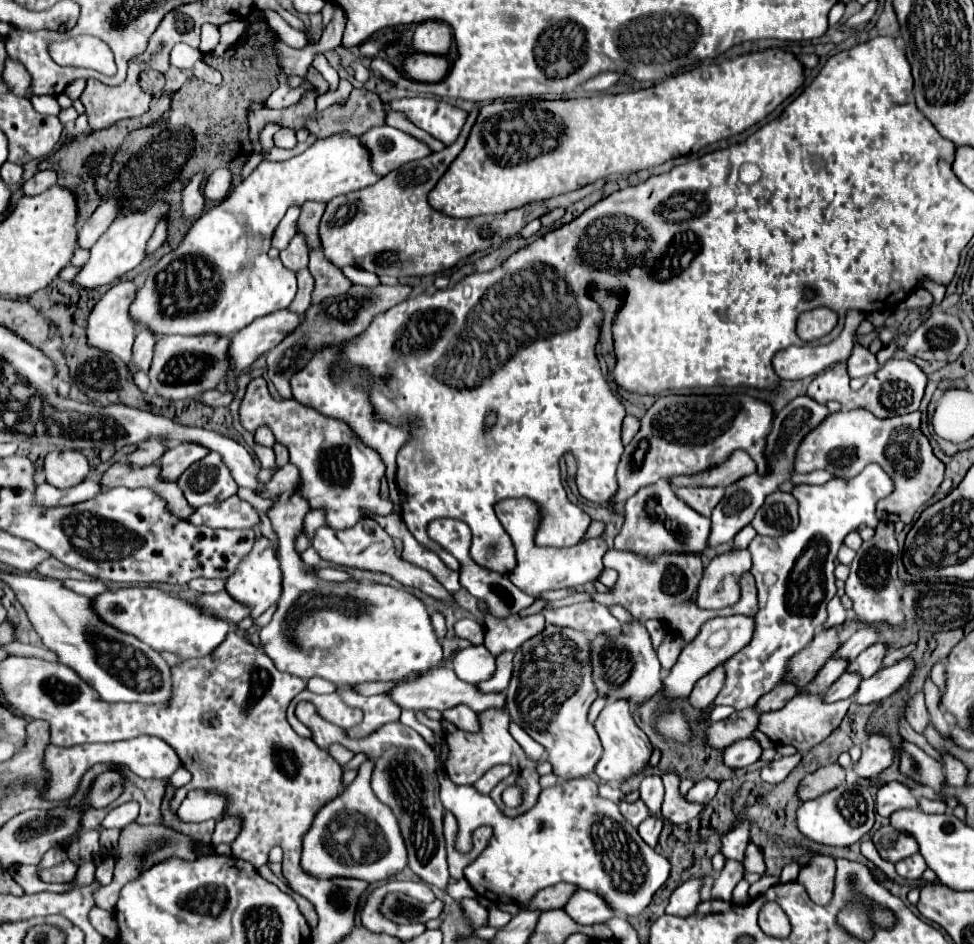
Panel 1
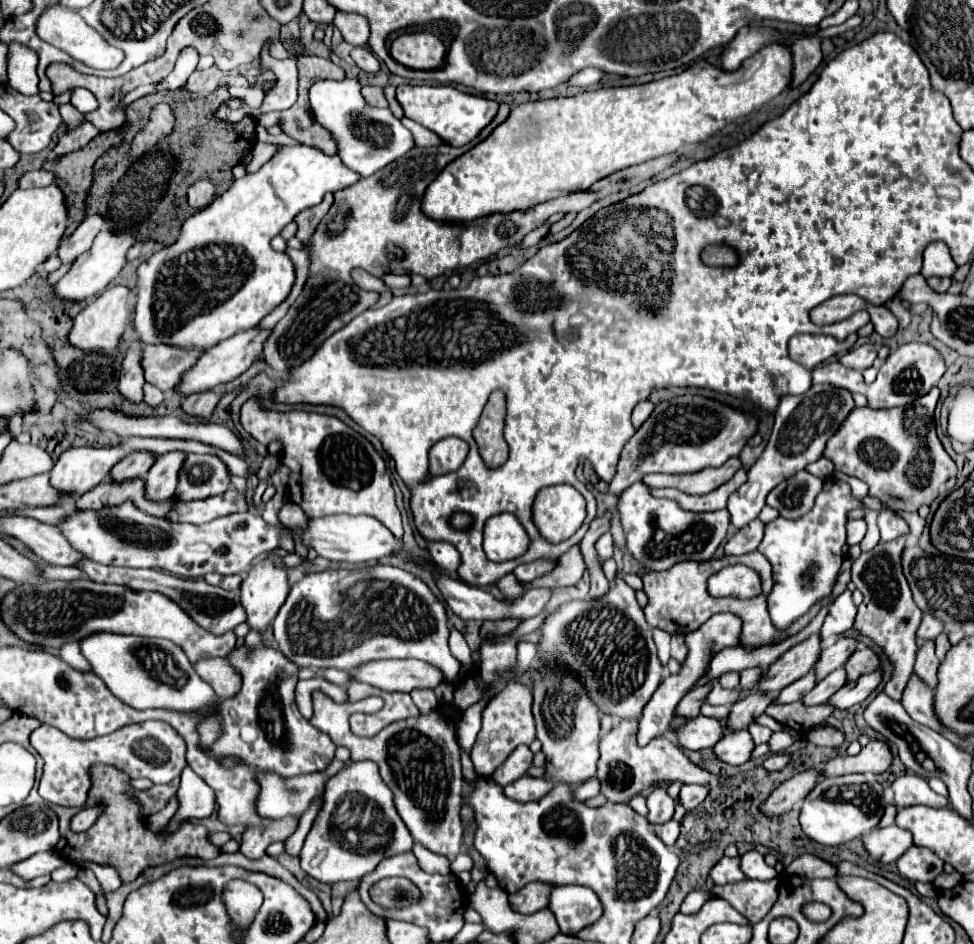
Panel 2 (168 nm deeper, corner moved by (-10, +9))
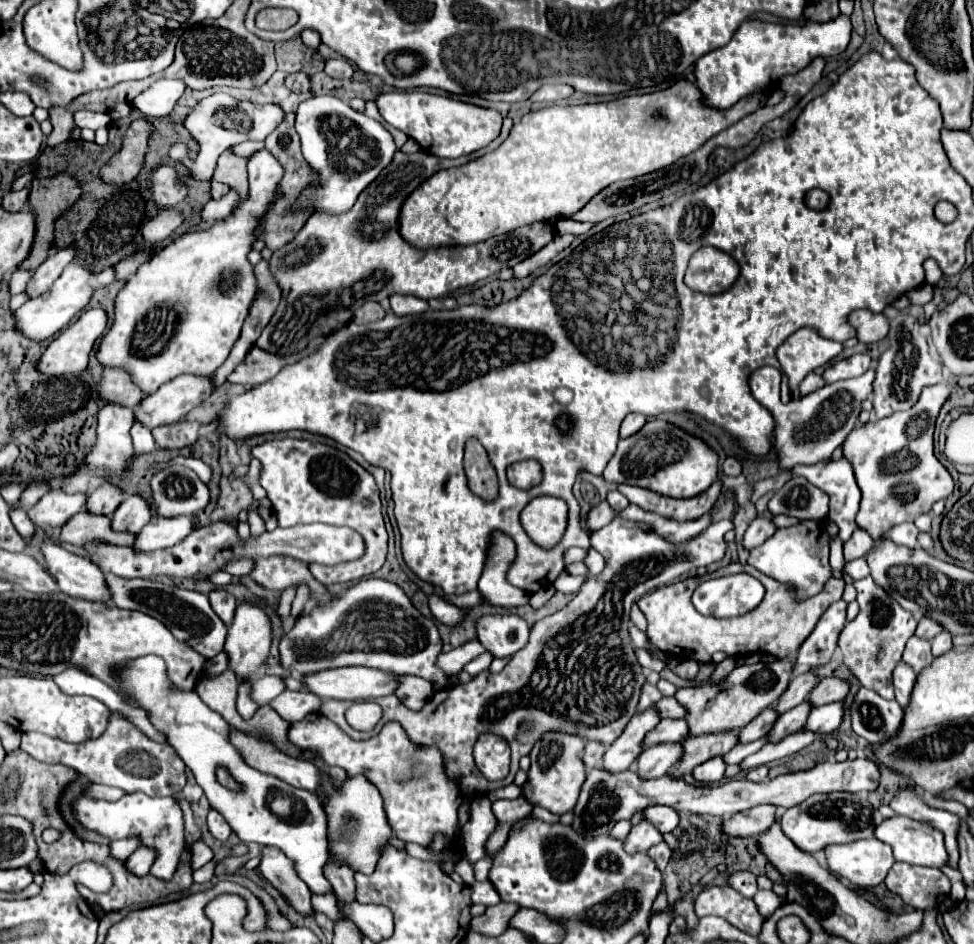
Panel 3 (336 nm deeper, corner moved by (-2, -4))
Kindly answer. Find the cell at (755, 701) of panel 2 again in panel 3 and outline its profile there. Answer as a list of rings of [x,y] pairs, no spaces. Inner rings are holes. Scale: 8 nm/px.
[[[737,732],[733,736],[729,736],[729,734],[701,734],[697,738],[689,736],[683,742],[685,754],[679,764],[679,770],[675,770],[671,774],[683,776],[685,772],[691,772],[697,764],[703,764],[713,756],[727,754],[733,746],[737,746]]]

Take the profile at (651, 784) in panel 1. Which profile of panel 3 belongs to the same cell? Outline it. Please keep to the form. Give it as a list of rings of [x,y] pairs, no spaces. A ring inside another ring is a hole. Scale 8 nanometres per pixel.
[[[641,820],[639,824],[635,824],[629,832],[629,836],[625,838],[625,850],[629,854],[633,852],[647,852],[651,846],[659,844],[663,840],[663,834],[651,824]]]

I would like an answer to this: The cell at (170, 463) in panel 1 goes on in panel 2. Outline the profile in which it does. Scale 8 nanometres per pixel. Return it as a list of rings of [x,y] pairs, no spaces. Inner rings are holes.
[[[169,451],[161,455],[149,473],[145,475],[145,497],[151,501],[167,501],[173,497],[177,487],[177,473],[181,469],[181,461],[185,459],[185,453],[181,451]]]

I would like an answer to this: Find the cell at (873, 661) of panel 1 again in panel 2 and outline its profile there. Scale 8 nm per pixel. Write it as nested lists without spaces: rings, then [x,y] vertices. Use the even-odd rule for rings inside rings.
[[[857,649],[849,661],[845,663],[845,671],[847,671],[847,683],[857,681],[861,675],[873,673],[879,667],[879,657],[871,651],[871,649]]]

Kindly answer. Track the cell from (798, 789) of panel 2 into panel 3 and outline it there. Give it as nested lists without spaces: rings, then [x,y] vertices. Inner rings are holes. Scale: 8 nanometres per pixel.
[[[755,806],[753,810],[739,812],[723,822],[723,830],[729,836],[757,836],[769,830],[777,820],[777,806]]]

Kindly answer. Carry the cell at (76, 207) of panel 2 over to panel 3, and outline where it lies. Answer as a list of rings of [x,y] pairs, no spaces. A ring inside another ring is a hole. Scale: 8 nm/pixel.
[[[55,174],[53,178],[35,178],[31,182],[29,202],[37,216],[37,236],[29,258],[23,262],[23,268],[37,268],[45,262],[53,246],[53,226],[55,220],[77,202],[81,196],[81,186],[69,174]]]

